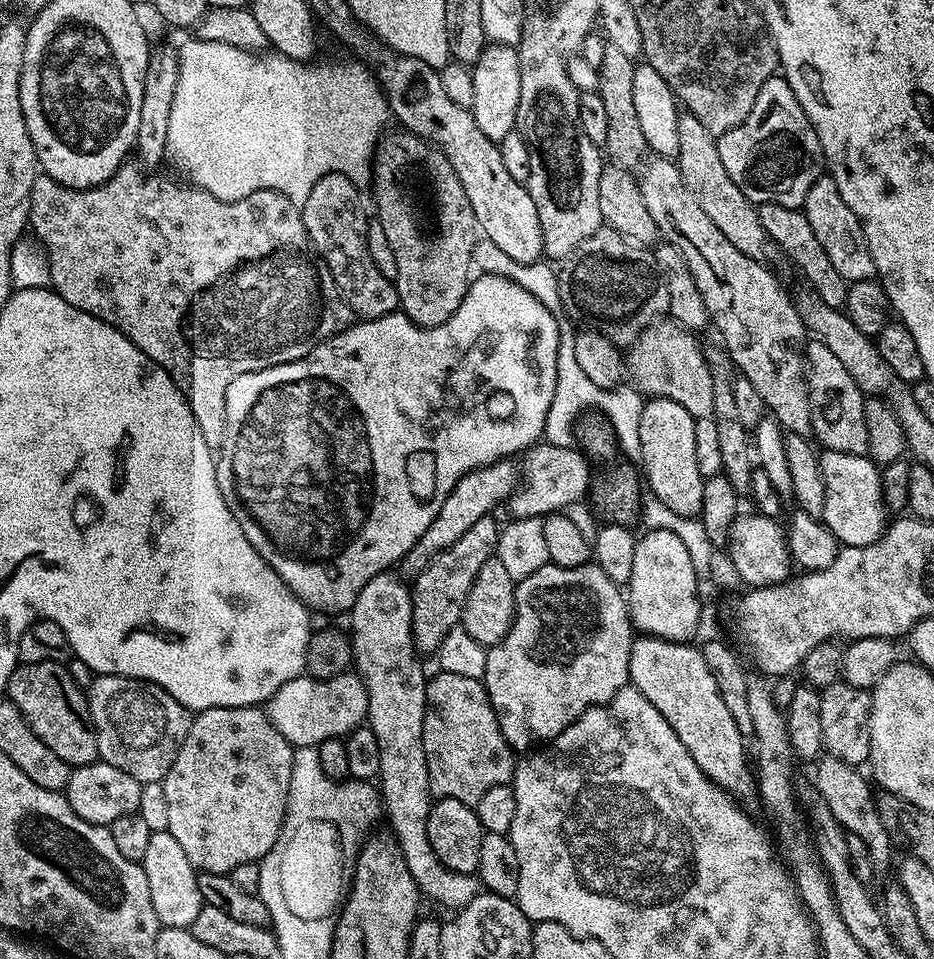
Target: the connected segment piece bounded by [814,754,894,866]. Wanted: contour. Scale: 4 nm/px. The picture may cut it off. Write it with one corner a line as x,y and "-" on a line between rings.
827,754
821,755
815,761
814,767
816,767
815,790
818,794
822,794
822,798
826,798
826,806
830,806
830,814
834,814
837,824
845,832
862,838
862,842
868,847
869,858
873,865
888,863
891,865
894,845
886,834
886,826
882,826
882,818
876,809
876,796
874,791
872,792
873,785
869,777
865,773
864,777
860,773
863,771
857,765
847,764
842,762
842,758
834,758

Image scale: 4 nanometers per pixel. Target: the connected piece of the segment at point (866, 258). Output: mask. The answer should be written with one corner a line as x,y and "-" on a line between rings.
822,174
810,186
810,194
806,194
802,209
806,222
810,222
814,234
818,234
818,242
822,242
822,250
830,257
830,262
837,268
838,274
846,281
870,280
876,276
874,258
870,258
868,243
859,218
842,202
842,194
838,194
838,186
834,186
834,178

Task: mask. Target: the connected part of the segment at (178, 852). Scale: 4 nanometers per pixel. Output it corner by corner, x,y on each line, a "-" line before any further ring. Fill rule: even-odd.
154,832
146,849
143,860
146,882
150,882
150,902
154,902
154,914
158,914
165,928
191,929
198,910
204,908
202,894
198,894
197,869
193,868
190,858
182,851
182,846
169,832

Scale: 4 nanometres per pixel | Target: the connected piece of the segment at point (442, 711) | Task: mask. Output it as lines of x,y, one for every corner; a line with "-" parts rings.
441,670
436,674
433,680
431,677
427,681
422,730
432,795
458,798
458,802
475,806
490,786
512,783
517,757
498,726
483,679
475,680

